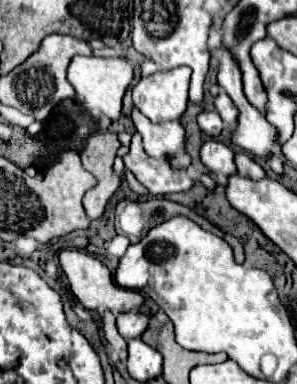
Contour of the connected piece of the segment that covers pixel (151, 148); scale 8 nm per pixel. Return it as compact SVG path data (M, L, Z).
M132 109L132 121L142 135L144 149L150 157L172 159L174 155L184 153L184 127L180 121L154 125L138 109Z

